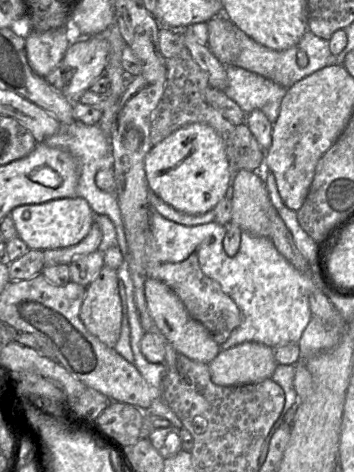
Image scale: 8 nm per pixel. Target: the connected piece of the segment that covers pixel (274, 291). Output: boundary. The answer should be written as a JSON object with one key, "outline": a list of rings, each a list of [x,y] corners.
{"outline":[[[155,209],[149,212],[151,232],[156,242],[155,260],[180,263],[196,255],[202,272],[220,284],[222,290],[238,305],[242,323],[221,345],[227,350],[244,342],[257,342],[272,348],[296,343],[312,318],[309,295],[318,287],[299,273],[276,249],[269,237],[241,233],[238,253],[230,257],[223,247],[227,226],[210,222],[185,226],[164,218]]]}

